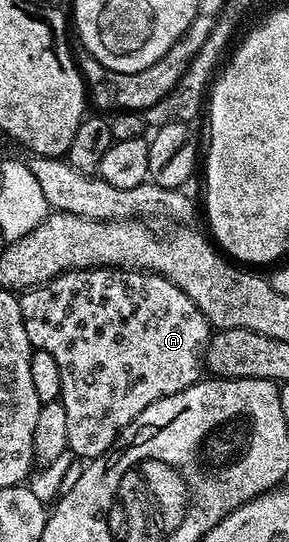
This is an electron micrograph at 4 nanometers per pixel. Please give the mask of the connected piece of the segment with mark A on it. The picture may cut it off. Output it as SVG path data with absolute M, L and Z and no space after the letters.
M86 268L61 273L52 277L46 284L29 288L21 293L18 301L24 330L28 330L31 349L52 354L56 366L60 366L60 386L62 387L61 402L64 414L68 414L68 442L67 449L73 452L79 461L89 462L97 456L103 456L114 445L116 438L140 414L140 410L148 410L152 402L164 398L168 394L176 394L188 386L198 383L204 376L204 353L206 345L210 342L212 327L188 295L180 290L168 278L149 271L130 271L127 268Z

